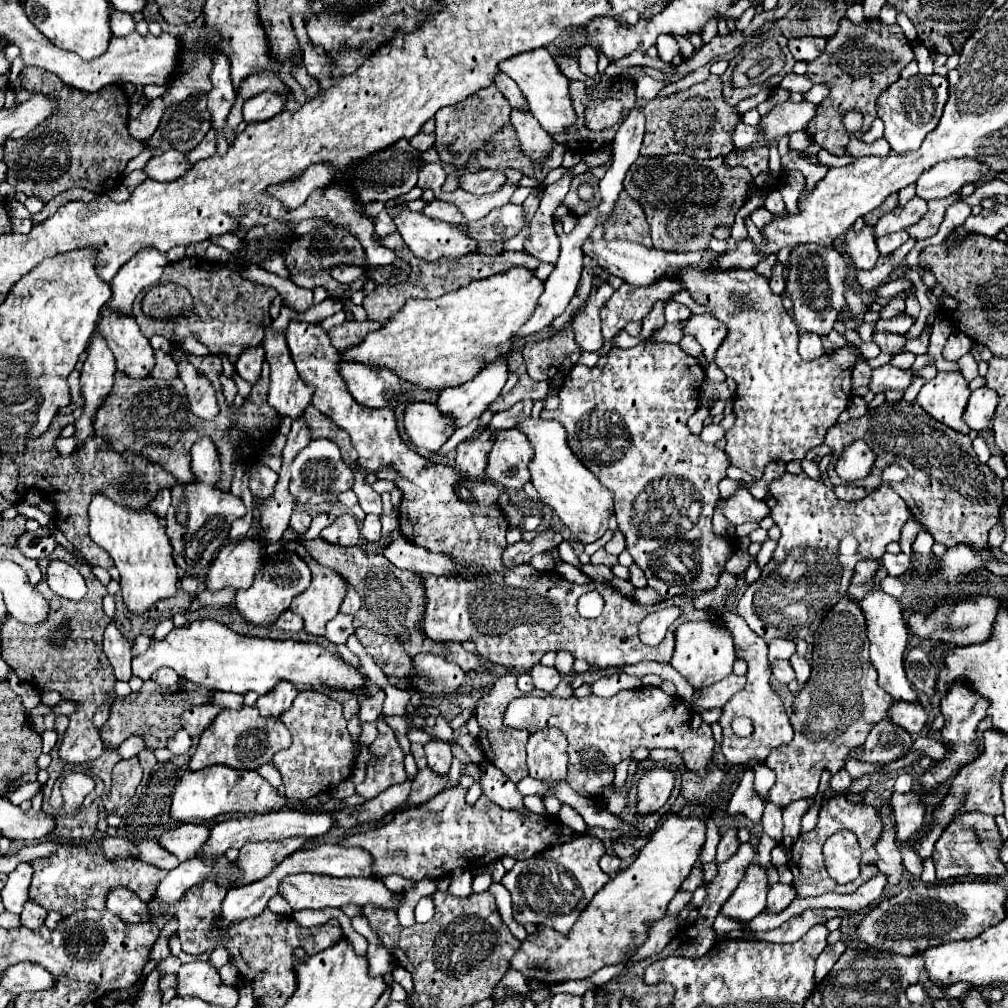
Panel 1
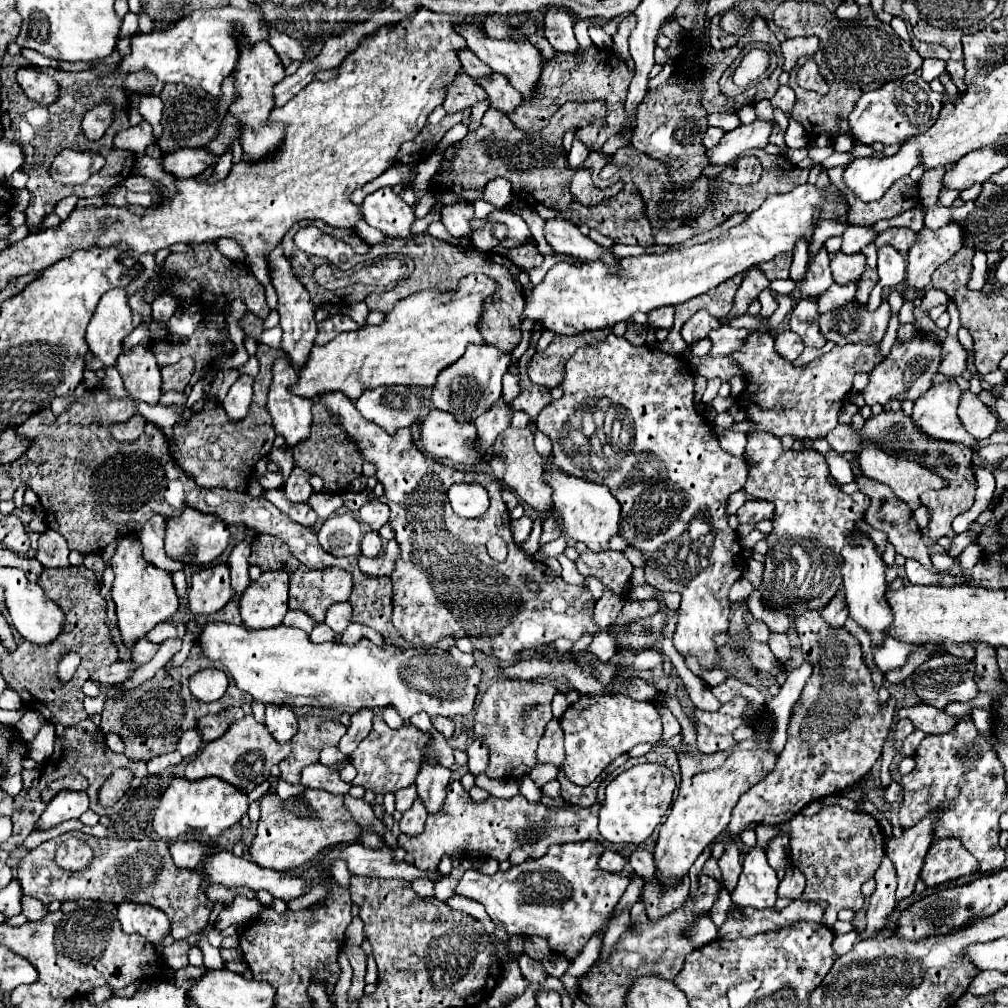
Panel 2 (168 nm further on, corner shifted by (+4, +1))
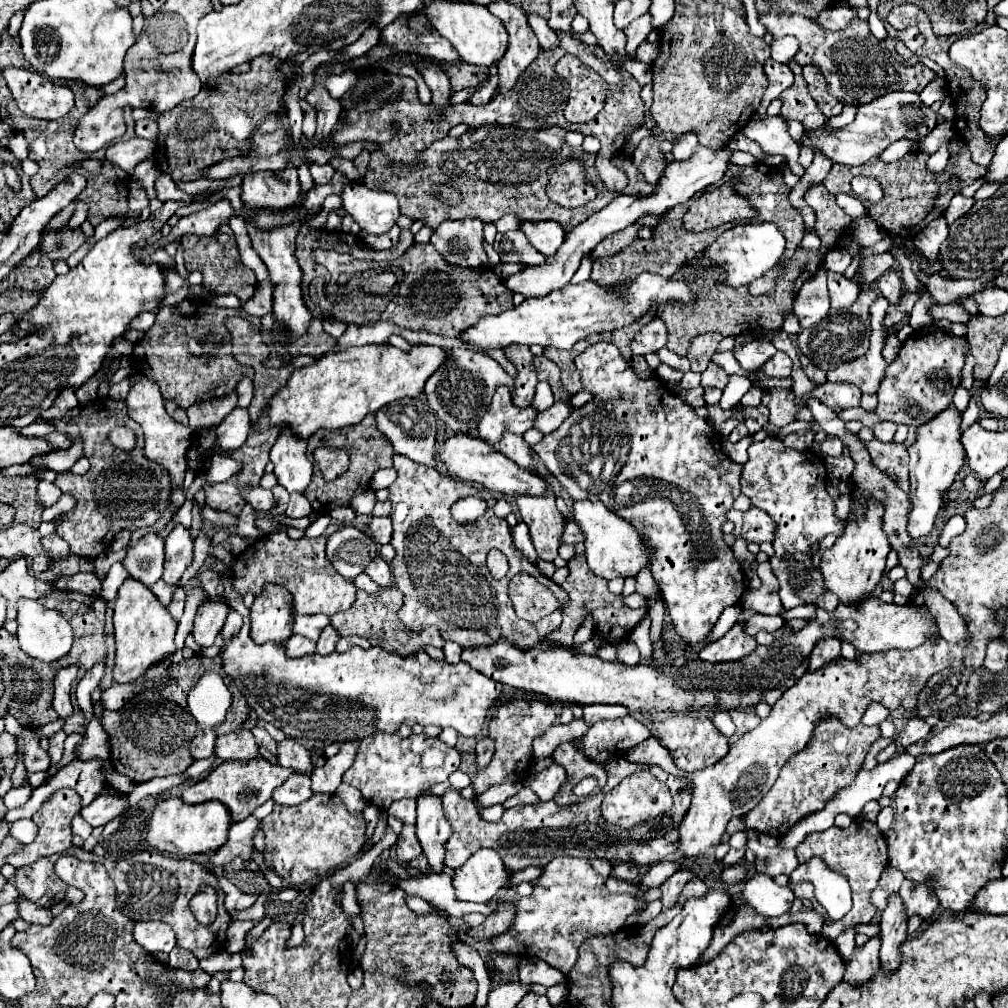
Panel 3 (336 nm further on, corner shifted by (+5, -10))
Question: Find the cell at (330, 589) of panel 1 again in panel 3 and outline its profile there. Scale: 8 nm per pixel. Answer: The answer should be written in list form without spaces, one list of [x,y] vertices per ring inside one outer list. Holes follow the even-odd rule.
[[[285,531],[269,533],[263,539],[255,541],[249,545],[241,555],[235,557],[231,565],[231,579],[233,579],[233,589],[239,595],[253,593],[255,597],[263,591],[265,583],[275,583],[283,585],[287,591],[293,595],[293,607],[297,615],[315,615],[323,613],[327,617],[345,611],[353,605],[355,601],[355,585],[341,577],[331,561],[325,555],[325,545],[327,537],[303,537],[299,541],[293,541],[285,535]]]

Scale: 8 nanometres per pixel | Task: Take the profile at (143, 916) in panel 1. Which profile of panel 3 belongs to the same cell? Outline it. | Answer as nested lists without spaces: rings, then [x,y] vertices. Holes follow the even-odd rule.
[[[159,921],[137,923],[135,931],[133,931],[133,937],[149,953],[157,953],[157,951],[169,953],[175,947],[173,929],[165,923],[159,923]]]

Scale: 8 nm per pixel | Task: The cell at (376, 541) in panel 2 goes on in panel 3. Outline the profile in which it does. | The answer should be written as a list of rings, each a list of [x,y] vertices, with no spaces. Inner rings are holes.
[[[377,557],[377,561],[371,561],[365,569],[365,573],[379,585],[379,587],[391,587],[391,569],[389,565]]]

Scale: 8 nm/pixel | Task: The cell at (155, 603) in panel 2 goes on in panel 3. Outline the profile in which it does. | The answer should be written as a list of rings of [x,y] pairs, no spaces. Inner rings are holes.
[[[131,577],[125,579],[117,593],[115,601],[115,667],[113,667],[113,681],[115,683],[133,683],[145,671],[163,659],[171,657],[175,653],[175,631],[177,623],[169,615],[169,611],[157,601],[157,597],[143,587],[139,581],[133,581]]]

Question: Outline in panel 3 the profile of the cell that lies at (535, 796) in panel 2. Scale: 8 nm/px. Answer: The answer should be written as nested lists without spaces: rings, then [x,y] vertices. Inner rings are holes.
[[[473,799],[473,801],[475,801],[475,807],[477,807],[481,819],[485,819],[485,821],[499,821],[499,819],[501,819],[501,815],[503,815],[503,807],[501,807],[501,805],[481,807],[481,805],[477,803],[477,799]]]

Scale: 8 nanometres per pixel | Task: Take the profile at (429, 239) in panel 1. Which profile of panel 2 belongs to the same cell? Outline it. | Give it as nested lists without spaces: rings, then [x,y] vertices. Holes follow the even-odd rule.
[[[390,186],[378,188],[376,192],[368,194],[362,202],[364,220],[384,232],[388,238],[408,240],[414,238],[412,224],[414,224],[414,208],[408,206],[402,198],[398,198]]]

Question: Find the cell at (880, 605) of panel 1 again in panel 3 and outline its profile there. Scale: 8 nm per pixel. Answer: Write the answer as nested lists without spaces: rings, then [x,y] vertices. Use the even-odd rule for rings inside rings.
[[[867,497],[865,505],[861,505],[859,499],[853,499],[851,509],[855,513],[855,521],[847,521],[843,535],[831,549],[823,551],[819,567],[825,589],[835,593],[841,603],[855,603],[859,599],[865,599],[865,595],[871,595],[885,571],[885,557],[891,551],[889,539],[883,533],[883,503]]]

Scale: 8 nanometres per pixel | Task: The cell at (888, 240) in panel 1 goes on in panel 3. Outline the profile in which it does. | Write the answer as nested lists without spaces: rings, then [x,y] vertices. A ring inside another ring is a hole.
[[[887,271],[885,275],[881,275],[877,281],[877,289],[889,301],[889,305],[899,305],[903,297],[903,283],[895,271]]]

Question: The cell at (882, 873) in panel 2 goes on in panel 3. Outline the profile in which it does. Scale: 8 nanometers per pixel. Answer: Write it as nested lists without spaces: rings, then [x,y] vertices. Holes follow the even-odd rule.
[[[873,937],[863,947],[855,947],[853,955],[845,961],[843,981],[847,985],[861,987],[875,977],[875,973],[879,971],[879,965],[877,965],[879,945],[881,945],[881,939]]]

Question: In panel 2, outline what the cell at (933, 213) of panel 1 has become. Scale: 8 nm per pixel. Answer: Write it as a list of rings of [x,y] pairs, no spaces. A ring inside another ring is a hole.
[[[888,228],[876,238],[876,246],[892,244],[894,248],[898,248],[898,252],[906,254],[908,248],[916,242],[916,236],[918,236],[918,232],[914,232],[910,228]]]

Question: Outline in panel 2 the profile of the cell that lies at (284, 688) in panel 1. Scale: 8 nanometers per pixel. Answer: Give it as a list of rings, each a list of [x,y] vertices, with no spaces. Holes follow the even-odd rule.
[[[268,704],[264,724],[278,742],[290,740],[294,736],[294,732],[298,730],[294,710],[292,710],[292,706],[286,706],[286,704],[274,704],[274,706]]]

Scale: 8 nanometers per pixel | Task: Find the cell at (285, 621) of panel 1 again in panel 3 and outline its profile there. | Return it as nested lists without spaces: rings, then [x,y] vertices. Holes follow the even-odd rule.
[[[305,615],[305,617],[295,617],[295,629],[293,633],[309,637],[311,641],[317,641],[321,631],[331,623],[327,615]]]

